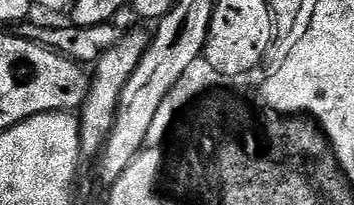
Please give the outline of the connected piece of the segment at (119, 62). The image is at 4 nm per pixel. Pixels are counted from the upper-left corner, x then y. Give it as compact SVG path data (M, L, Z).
M133 29L130 33L126 32L115 43L115 47L111 47L92 66L89 93L86 95L85 102L82 103L79 110L81 151L86 158L96 158L105 145L105 140L109 137L109 131L113 126L113 119L117 114L119 95L123 91L127 79L131 79L135 67L139 67L150 40L150 34L148 32L144 33L141 29Z

